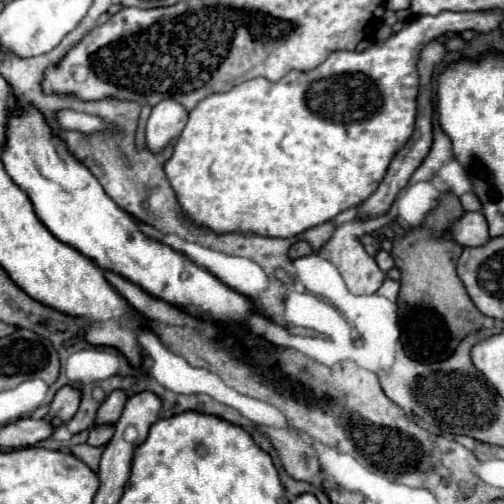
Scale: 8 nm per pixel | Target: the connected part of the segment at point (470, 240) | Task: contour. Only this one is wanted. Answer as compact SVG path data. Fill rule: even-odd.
M481 213L461 215L461 219L457 219L449 227L449 233L451 233L453 241L457 241L461 247L479 247L489 241L487 221Z

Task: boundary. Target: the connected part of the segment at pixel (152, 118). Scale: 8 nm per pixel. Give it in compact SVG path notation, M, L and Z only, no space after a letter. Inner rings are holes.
M161 101L153 107L147 121L147 149L151 153L161 153L165 145L175 141L187 125L187 111L175 101Z

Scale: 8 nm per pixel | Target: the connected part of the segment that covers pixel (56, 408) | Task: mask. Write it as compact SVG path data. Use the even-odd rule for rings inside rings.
M61 387L55 393L55 399L51 401L49 411L47 411L47 415L43 419L49 421L55 429L63 427L75 415L75 411L79 407L79 399L81 399L81 395L79 395L77 389L73 389L73 387Z

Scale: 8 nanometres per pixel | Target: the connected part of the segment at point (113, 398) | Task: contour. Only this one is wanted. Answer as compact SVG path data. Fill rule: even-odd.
M113 391L113 393L101 403L101 407L99 407L99 411L97 411L97 417L95 417L95 423L97 423L97 425L113 425L113 423L119 419L123 407L125 407L125 401L127 401L127 397L125 397L123 391Z

